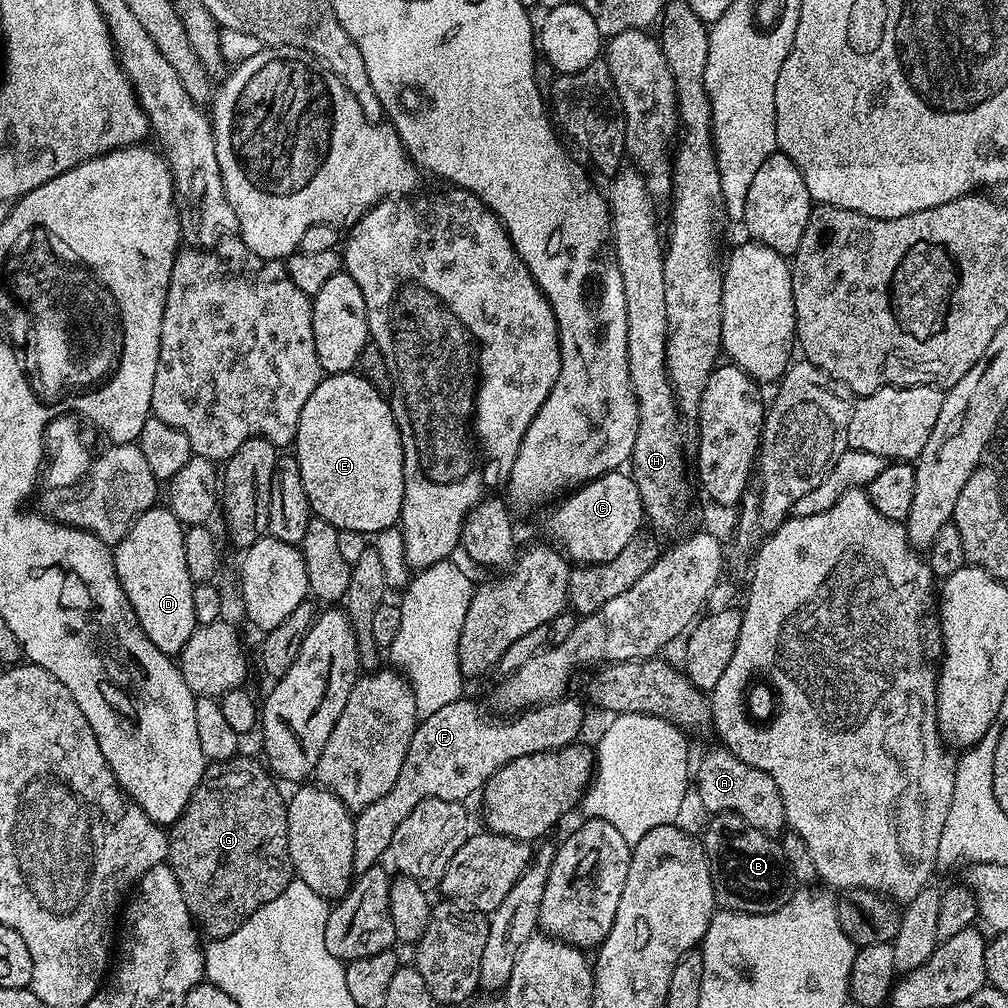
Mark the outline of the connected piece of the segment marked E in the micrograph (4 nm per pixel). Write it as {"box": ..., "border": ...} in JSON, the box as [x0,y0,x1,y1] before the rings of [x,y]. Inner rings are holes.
{"box":[294,371,404,534],"border":[[[351,371],[328,374],[321,379],[320,385],[314,390],[314,394],[310,394],[310,398],[306,398],[306,406],[302,406],[302,414],[298,418],[298,430],[294,441],[294,455],[302,470],[302,486],[306,486],[306,498],[310,502],[313,513],[319,519],[330,522],[340,530],[358,530],[365,534],[375,534],[387,528],[397,527],[402,510],[402,498],[404,497],[402,434],[398,430],[398,422],[394,418],[392,405],[386,399],[385,393],[374,390],[374,386],[370,386],[370,382],[366,382],[366,378],[357,376],[355,371]]]}

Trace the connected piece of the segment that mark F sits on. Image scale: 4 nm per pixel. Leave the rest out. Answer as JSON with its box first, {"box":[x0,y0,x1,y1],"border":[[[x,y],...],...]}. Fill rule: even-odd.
{"box":[352,698,584,874],"border":[[[461,698],[450,702],[450,706],[442,706],[442,710],[434,710],[434,714],[423,717],[417,723],[414,730],[414,738],[410,738],[410,750],[406,750],[406,762],[402,762],[402,770],[398,773],[398,782],[394,782],[394,786],[390,786],[390,790],[382,798],[378,798],[378,802],[374,802],[370,806],[359,809],[354,816],[354,866],[352,867],[353,873],[359,874],[377,867],[381,863],[380,860],[385,859],[386,853],[392,847],[392,839],[394,838],[394,830],[398,826],[398,822],[402,822],[402,818],[406,818],[406,814],[410,814],[410,810],[414,810],[414,806],[418,806],[418,802],[423,800],[429,800],[430,798],[442,798],[443,800],[458,800],[461,802],[467,801],[467,796],[472,796],[481,791],[484,785],[492,779],[494,773],[497,772],[502,766],[506,766],[508,760],[514,758],[522,758],[526,754],[538,754],[539,752],[554,752],[557,748],[565,748],[567,744],[575,744],[581,739],[580,736],[580,723],[584,720],[584,708],[576,700],[568,700],[569,698],[561,698],[559,700],[553,700],[551,704],[541,704],[539,706],[533,706],[525,708],[519,714],[513,715],[508,718],[508,721],[504,720],[491,720],[488,716],[476,716],[476,704],[472,700],[467,698]]]}

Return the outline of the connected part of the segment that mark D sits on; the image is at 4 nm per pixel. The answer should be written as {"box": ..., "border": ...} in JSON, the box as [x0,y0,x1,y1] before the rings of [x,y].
{"box":[115,506,198,658],"border":[[[153,506],[146,509],[142,515],[132,521],[130,530],[122,538],[120,544],[115,545],[116,573],[118,582],[130,598],[130,606],[134,606],[134,614],[146,630],[146,638],[162,650],[162,654],[173,658],[179,657],[180,651],[190,642],[190,634],[198,626],[194,618],[194,590],[190,570],[186,570],[186,542],[184,541],[185,525],[181,524],[176,515],[167,506]]]}

